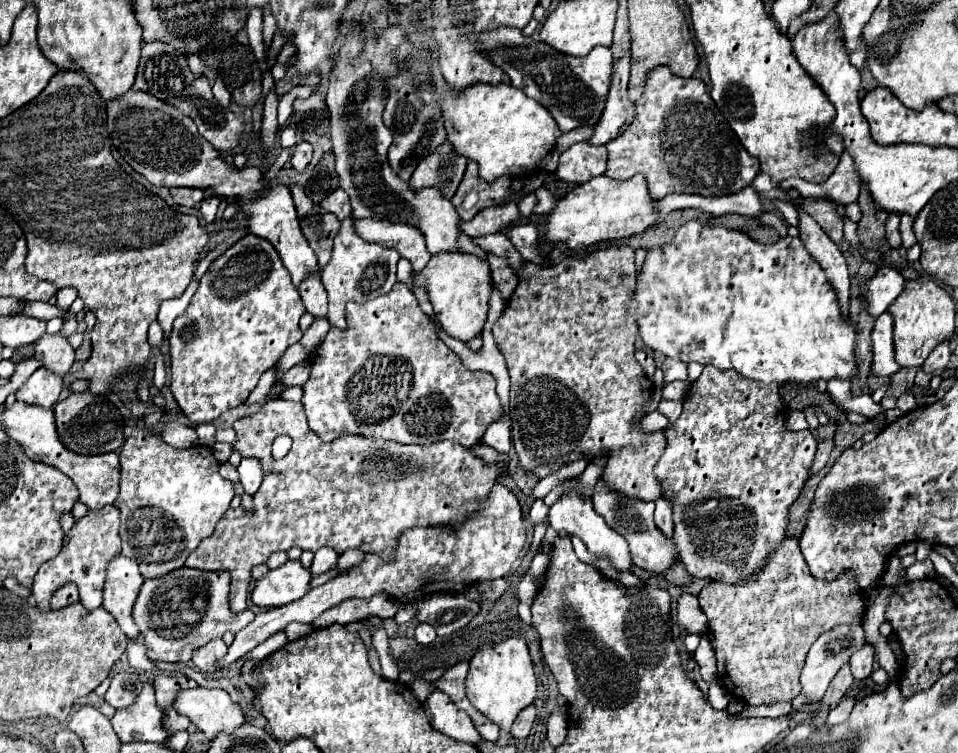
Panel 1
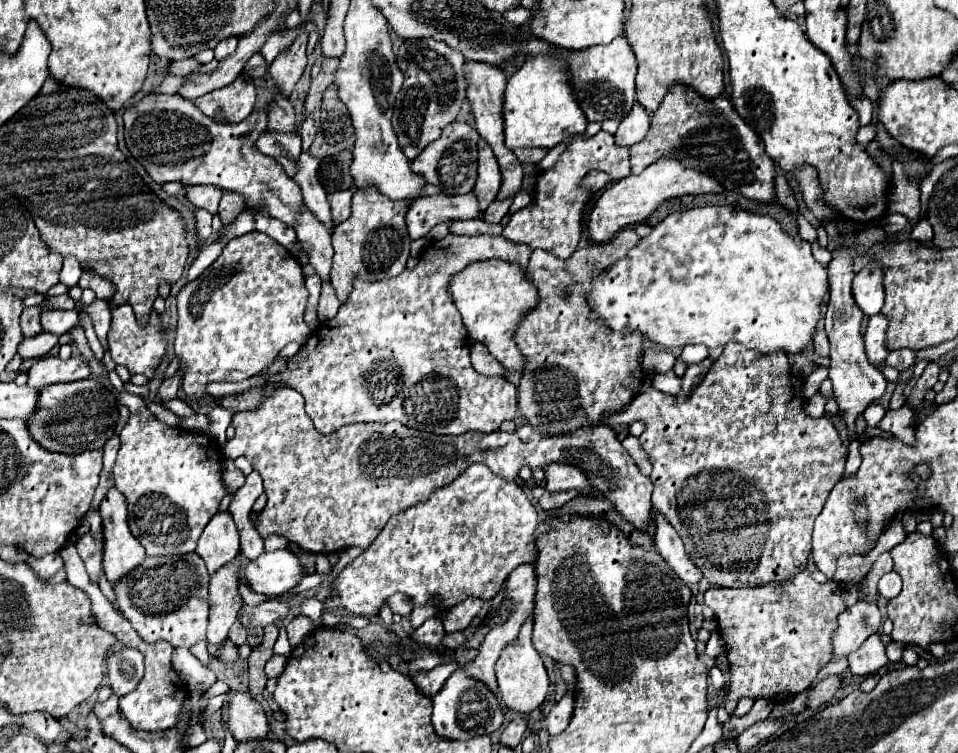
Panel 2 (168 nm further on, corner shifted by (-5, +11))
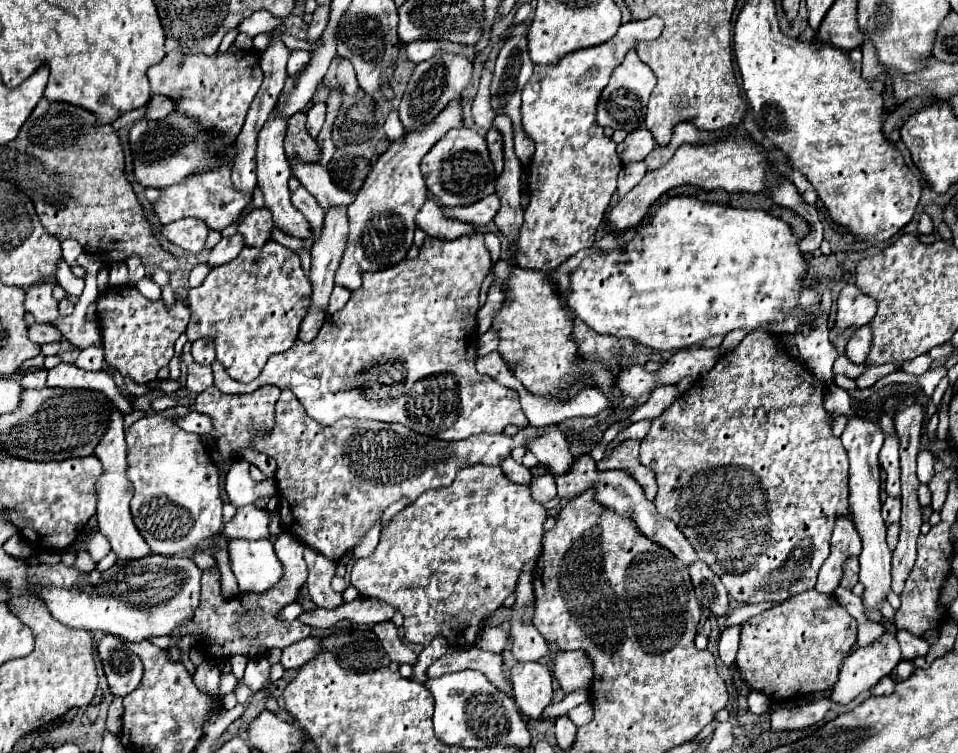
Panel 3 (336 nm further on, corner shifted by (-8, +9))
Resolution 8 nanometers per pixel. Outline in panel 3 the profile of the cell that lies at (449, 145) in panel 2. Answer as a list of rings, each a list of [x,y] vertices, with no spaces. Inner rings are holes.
[[[467,127],[449,131],[439,139],[421,161],[421,173],[427,189],[439,199],[441,205],[469,205],[495,191],[495,171],[489,159],[485,139]]]

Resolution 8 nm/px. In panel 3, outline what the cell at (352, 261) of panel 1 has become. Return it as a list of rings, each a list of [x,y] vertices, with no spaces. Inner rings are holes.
[[[455,99],[429,127],[421,131],[407,131],[405,143],[393,143],[387,155],[381,155],[369,171],[363,187],[355,195],[347,209],[349,215],[349,239],[335,273],[335,283],[355,291],[361,287],[361,275],[365,271],[383,271],[407,257],[413,245],[413,233],[417,229],[415,215],[427,199],[427,187],[419,171],[419,163],[425,153],[453,127],[461,127],[461,99]]]

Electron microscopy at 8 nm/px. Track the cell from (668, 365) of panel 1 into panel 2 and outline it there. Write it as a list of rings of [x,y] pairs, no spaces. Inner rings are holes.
[[[688,345],[688,347],[684,347],[684,351],[680,355],[680,359],[686,361],[688,365],[704,361],[706,357],[708,357],[708,349],[704,345]]]

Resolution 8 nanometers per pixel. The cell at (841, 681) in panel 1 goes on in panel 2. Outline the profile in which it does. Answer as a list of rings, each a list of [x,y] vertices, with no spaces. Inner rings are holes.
[[[828,677],[822,683],[818,683],[816,687],[812,687],[810,697],[808,697],[808,707],[810,709],[818,709],[820,705],[828,703],[834,699],[834,693],[840,689],[840,677]]]

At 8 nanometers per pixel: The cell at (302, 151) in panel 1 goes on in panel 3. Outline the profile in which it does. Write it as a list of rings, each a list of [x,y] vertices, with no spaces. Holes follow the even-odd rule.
[[[315,103],[307,111],[307,131],[313,135],[313,139],[319,135],[321,127],[325,123],[325,103]]]

